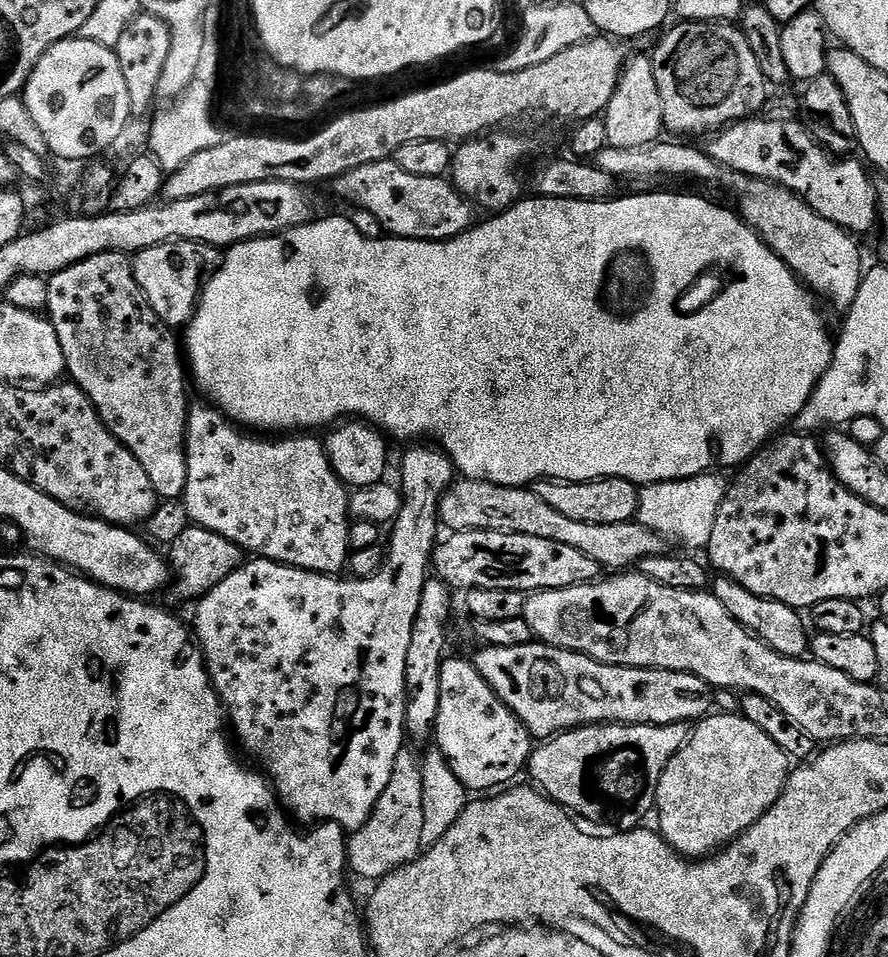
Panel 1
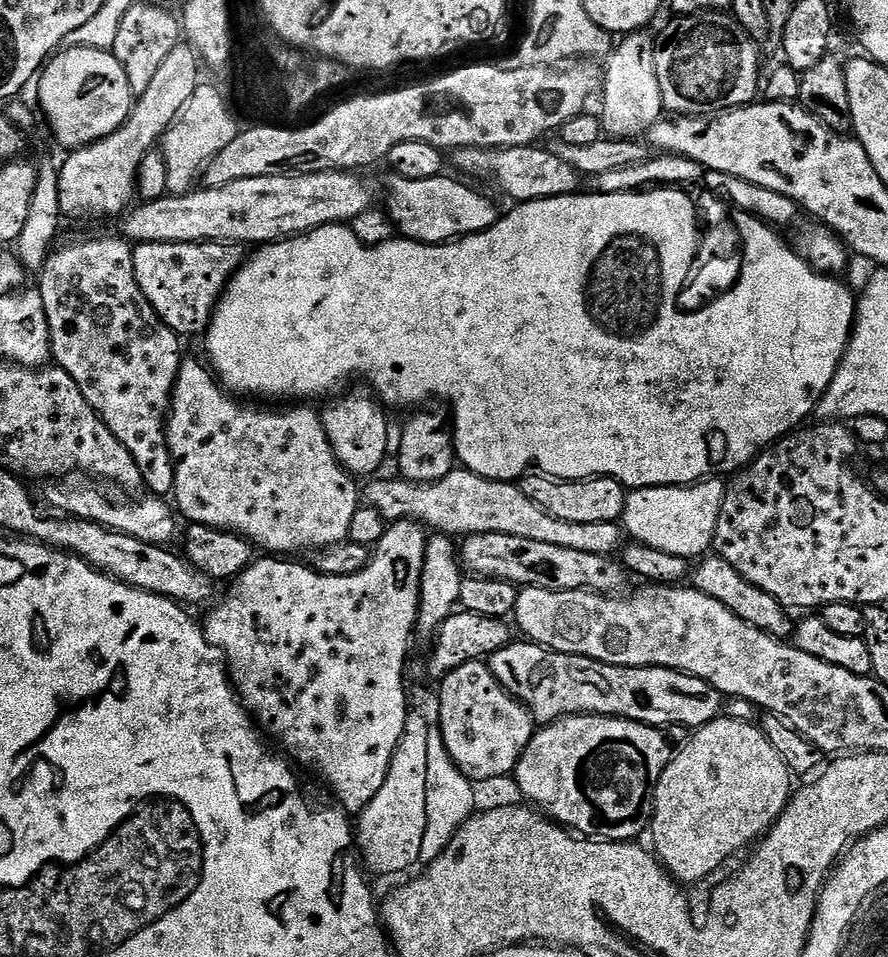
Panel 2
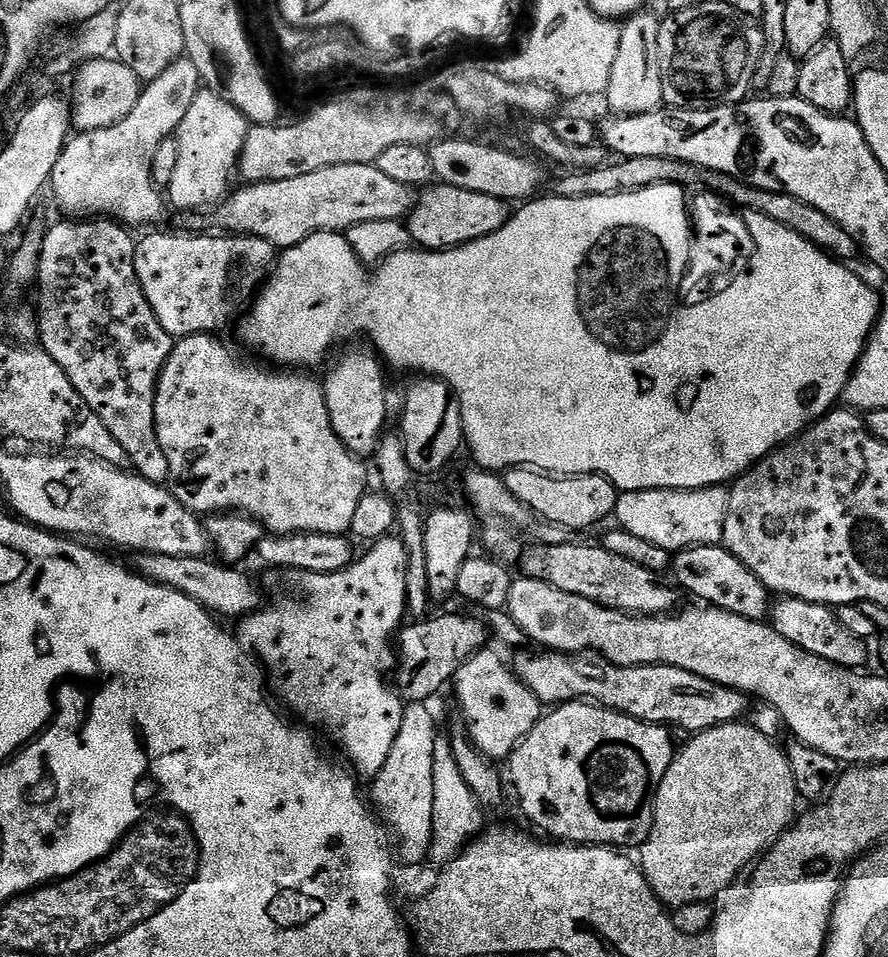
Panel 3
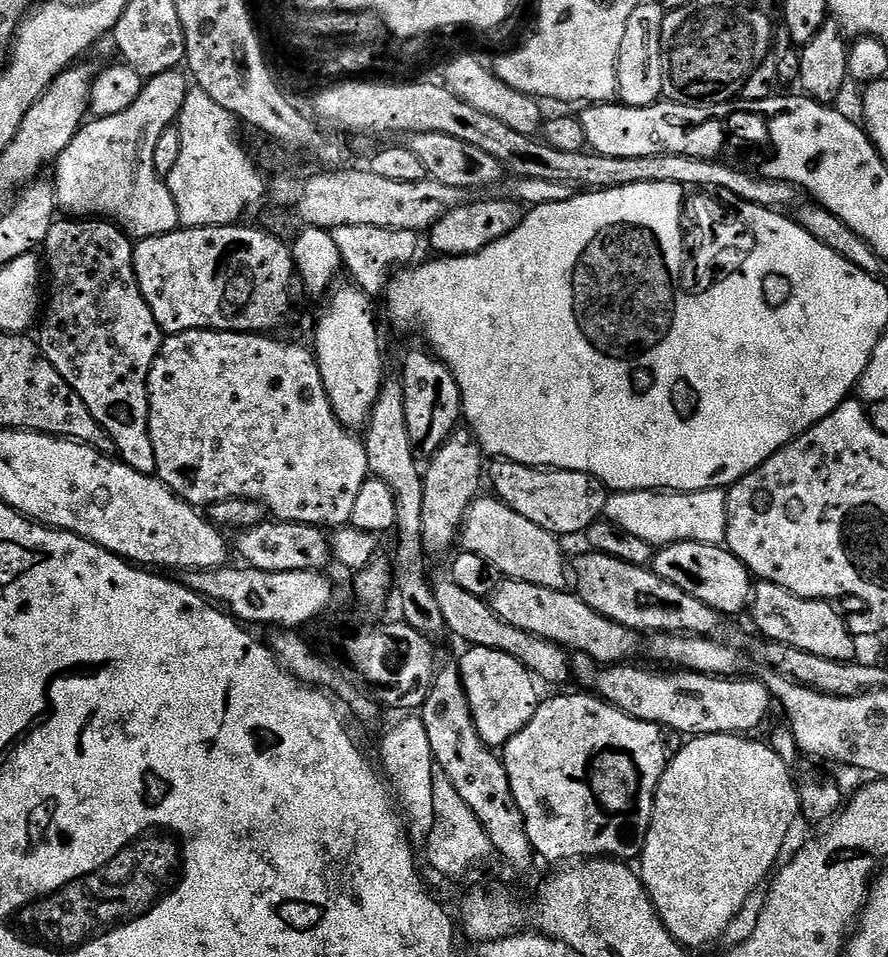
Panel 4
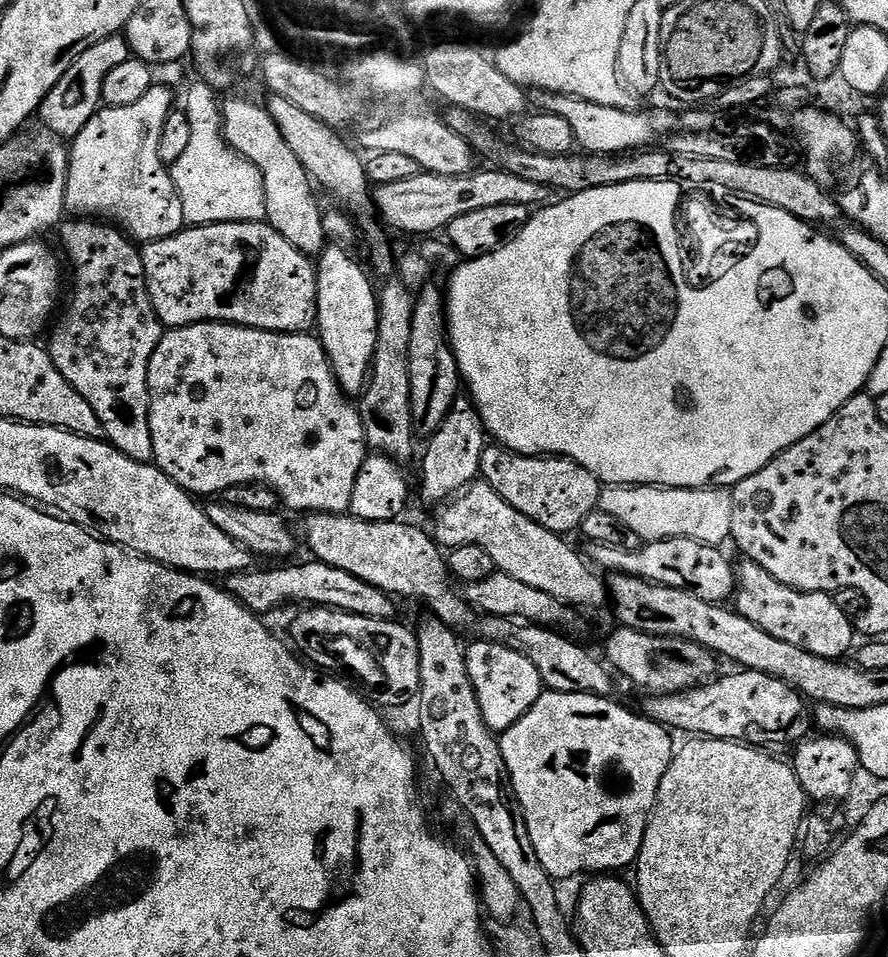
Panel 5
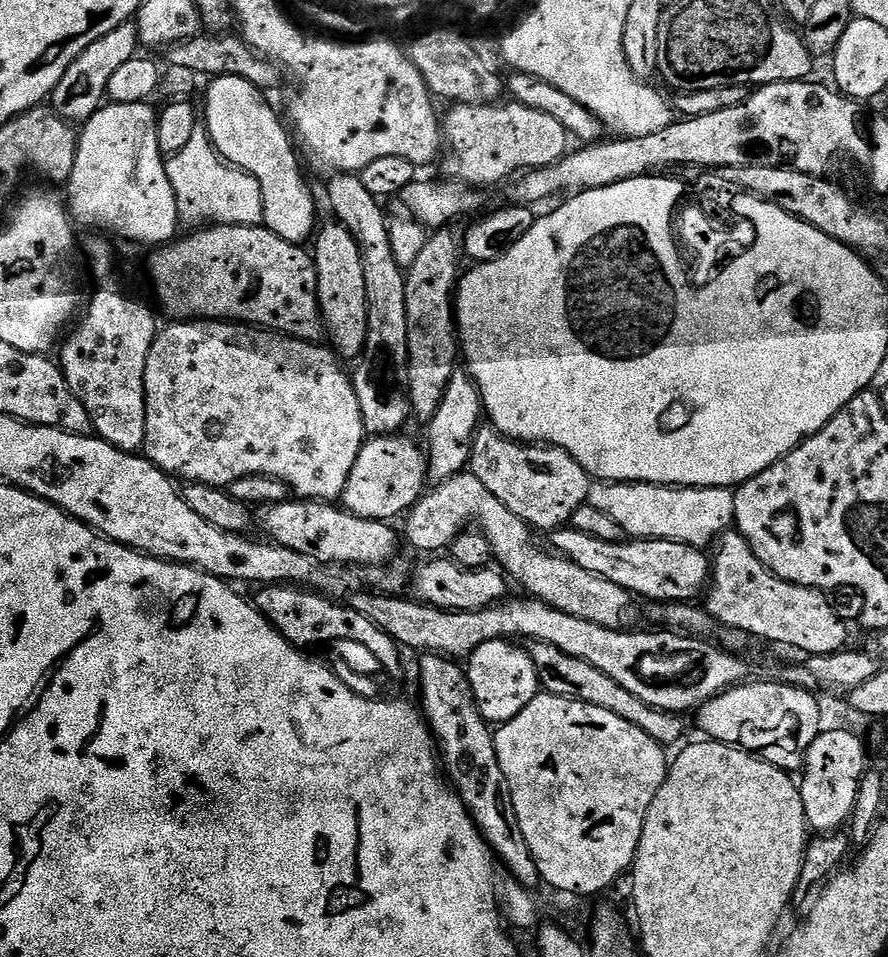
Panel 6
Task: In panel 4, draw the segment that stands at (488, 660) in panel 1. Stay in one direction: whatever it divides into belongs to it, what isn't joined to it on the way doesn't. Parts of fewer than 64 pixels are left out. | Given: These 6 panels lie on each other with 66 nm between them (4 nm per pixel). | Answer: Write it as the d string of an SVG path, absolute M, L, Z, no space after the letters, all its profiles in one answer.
M577 655L574 672L589 684L601 700L620 708L635 720L659 724L661 729L685 732L685 737L714 734L752 734L774 708L774 701L763 679L740 680L727 676L705 676L703 672L672 670L669 676L647 672L644 668L627 668L624 662L601 666L592 657Z

